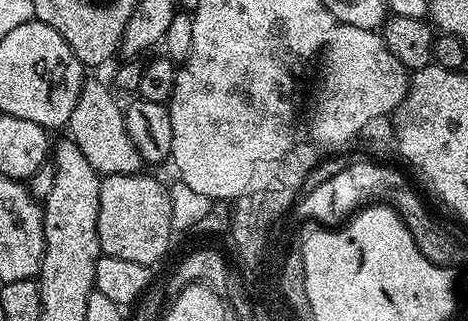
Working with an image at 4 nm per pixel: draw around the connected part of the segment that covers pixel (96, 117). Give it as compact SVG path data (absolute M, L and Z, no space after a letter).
M84 79L77 106L73 106L73 114L66 126L69 139L78 146L81 154L85 154L85 158L89 158L89 166L103 176L140 171L144 163L141 154L137 154L137 146L133 146L133 138L129 138L129 130L125 130L124 105L119 105L120 97L108 88L99 80Z

